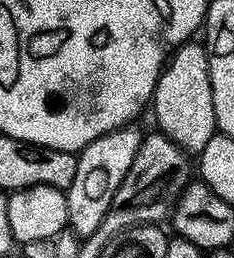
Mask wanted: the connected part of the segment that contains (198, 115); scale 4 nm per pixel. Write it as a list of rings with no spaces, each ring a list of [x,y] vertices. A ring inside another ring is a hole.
[[[189,41],[183,43],[181,47],[172,52],[165,68],[160,73],[160,79],[156,83],[156,91],[152,94],[150,111],[156,114],[156,123],[159,134],[170,137],[183,151],[187,151],[189,156],[196,157],[202,149],[206,149],[206,144],[210,142],[210,137],[218,134],[216,126],[216,114],[214,113],[214,93],[210,85],[210,61],[208,60],[208,48],[203,42]]]

